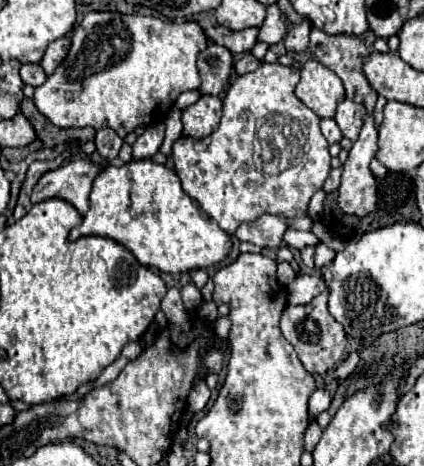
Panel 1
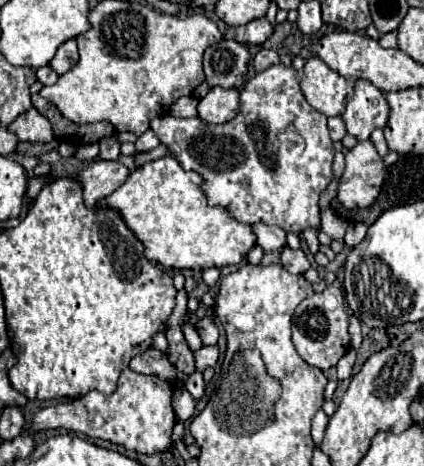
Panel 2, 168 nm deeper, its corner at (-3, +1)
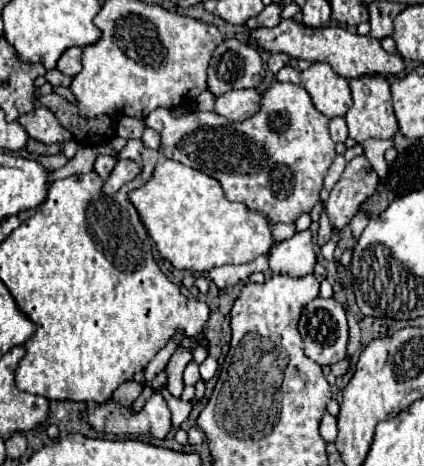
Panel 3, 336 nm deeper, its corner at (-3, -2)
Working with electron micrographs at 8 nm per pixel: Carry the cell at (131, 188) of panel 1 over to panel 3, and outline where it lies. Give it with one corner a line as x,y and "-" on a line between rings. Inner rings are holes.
161,159
155,165
151,179
143,187
129,193
129,201
135,205
143,227
155,241
159,255
171,261
175,269
205,273
213,267
227,265
227,263
249,263
255,257
269,253
273,247
273,239
269,233
271,225
265,221
263,213
253,213
245,209
245,205
241,203
227,201
221,193
221,185
217,179
201,171
189,169
187,165
181,165
179,161
173,161
173,159

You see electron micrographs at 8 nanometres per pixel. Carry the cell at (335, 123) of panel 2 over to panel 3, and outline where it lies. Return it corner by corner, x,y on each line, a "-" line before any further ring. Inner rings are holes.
343,117
331,119
329,131
331,131
331,139
333,139
335,143
339,143
339,141
345,143
345,139
347,139
347,125
345,125
345,119
343,119

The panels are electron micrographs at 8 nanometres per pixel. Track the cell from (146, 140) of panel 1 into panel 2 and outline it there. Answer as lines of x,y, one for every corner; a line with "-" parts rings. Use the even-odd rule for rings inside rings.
149,128
145,134
141,134
139,138
137,138
137,142
135,142
135,148
137,148
137,152
149,152
149,150
153,150
153,148
157,148
159,146
159,138
155,136
155,132

